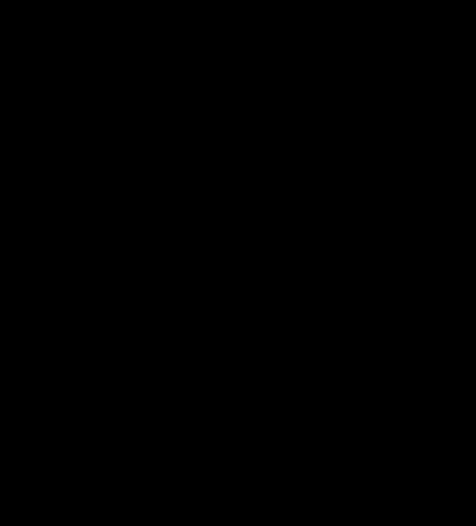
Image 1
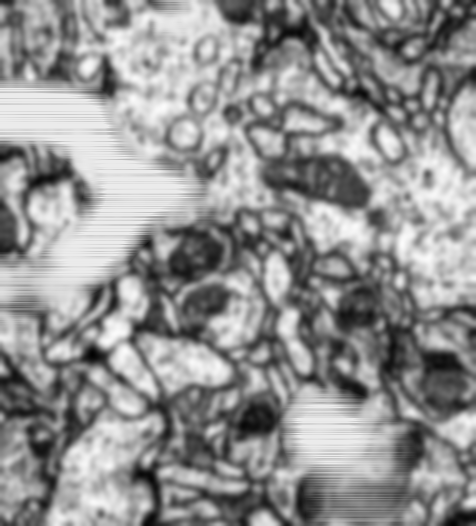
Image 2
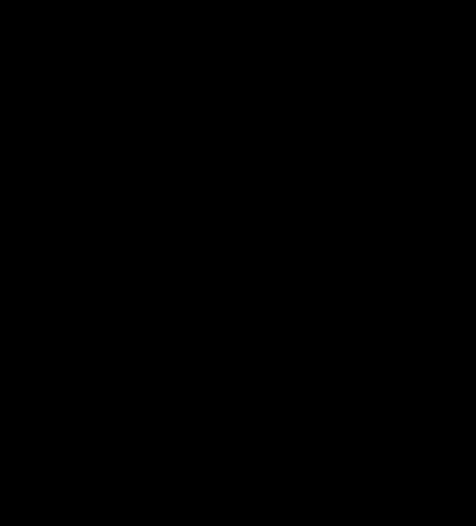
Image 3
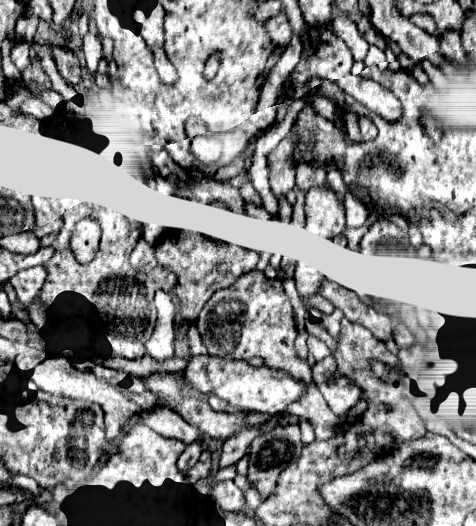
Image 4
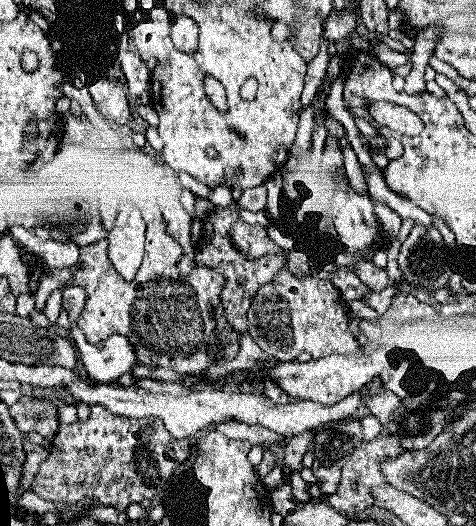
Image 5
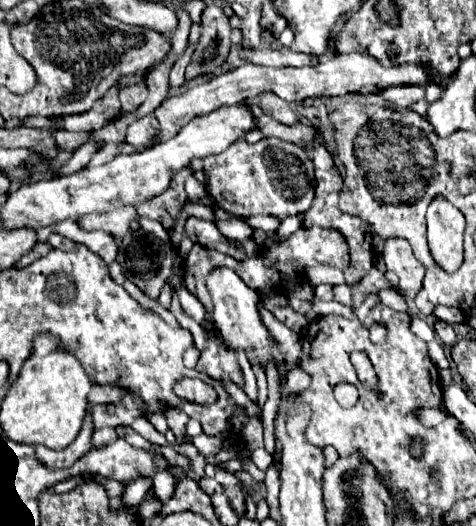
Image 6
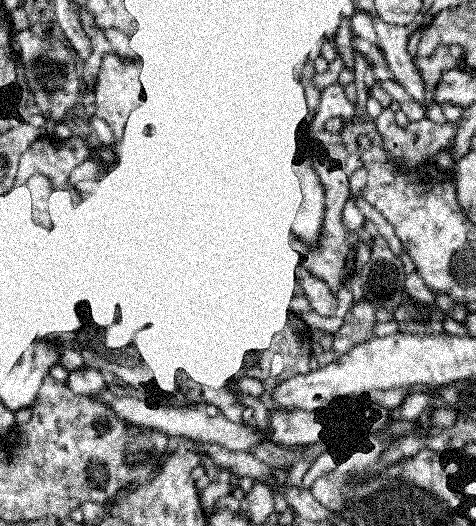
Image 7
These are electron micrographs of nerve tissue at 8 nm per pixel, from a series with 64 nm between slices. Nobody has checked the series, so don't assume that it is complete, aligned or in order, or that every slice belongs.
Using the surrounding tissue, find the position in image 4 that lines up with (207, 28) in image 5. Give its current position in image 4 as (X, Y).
(171, 17)

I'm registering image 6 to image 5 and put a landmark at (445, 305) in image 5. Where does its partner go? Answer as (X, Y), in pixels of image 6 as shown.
(119, 217)

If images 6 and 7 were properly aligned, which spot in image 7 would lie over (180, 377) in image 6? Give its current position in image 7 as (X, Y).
(373, 154)

